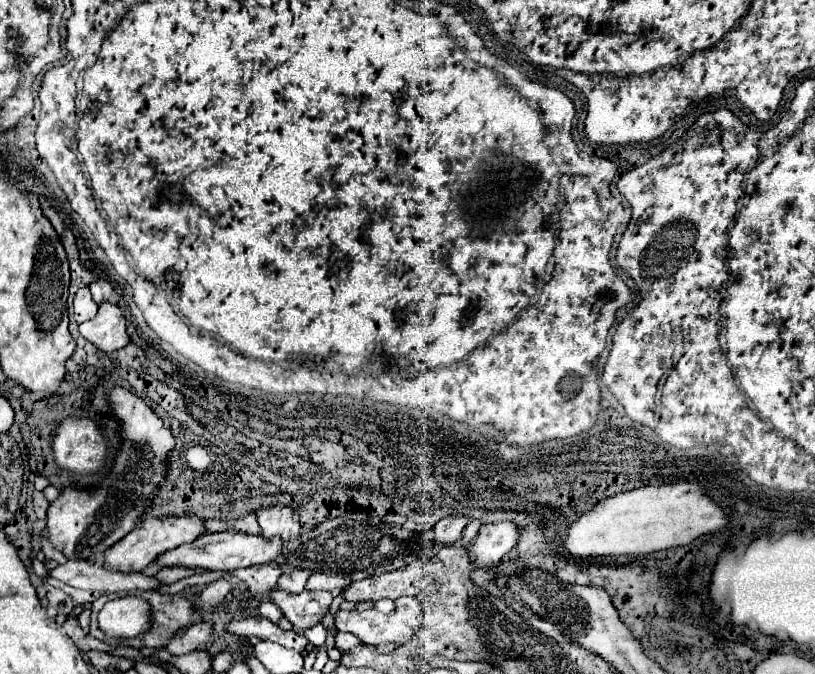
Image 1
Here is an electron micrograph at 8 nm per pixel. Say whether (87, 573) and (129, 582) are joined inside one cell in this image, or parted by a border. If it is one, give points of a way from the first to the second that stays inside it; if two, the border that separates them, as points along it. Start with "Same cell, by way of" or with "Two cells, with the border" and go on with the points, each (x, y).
Same cell, by way of (108, 581)

